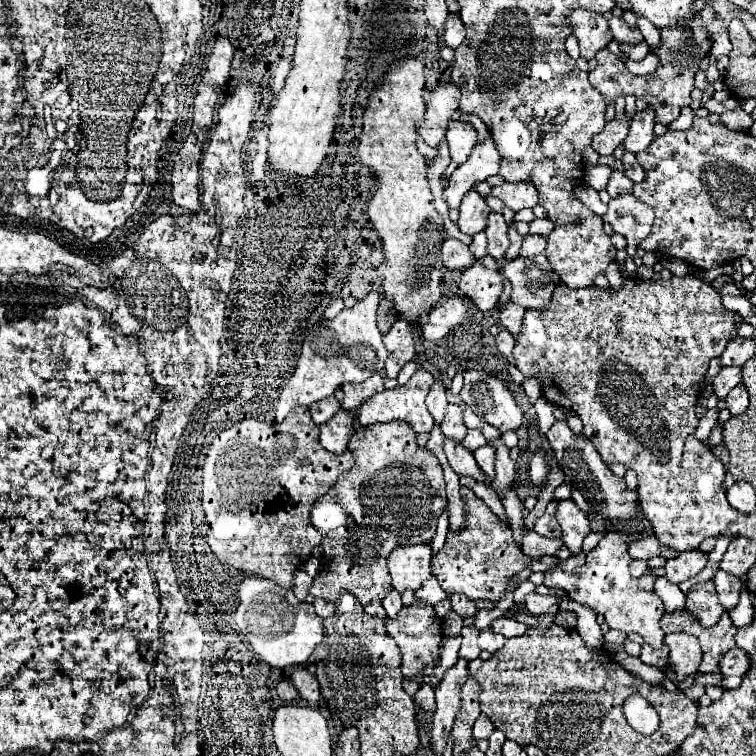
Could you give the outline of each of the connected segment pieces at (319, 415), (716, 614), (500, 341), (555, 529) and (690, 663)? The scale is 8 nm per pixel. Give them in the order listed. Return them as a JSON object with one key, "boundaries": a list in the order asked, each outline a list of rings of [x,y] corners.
{"boundaries":[[[[334,396],[324,398],[324,400],[320,400],[320,402],[316,402],[316,404],[310,406],[312,420],[314,420],[318,426],[324,424],[324,422],[328,422],[328,420],[332,418],[332,414],[336,414],[338,410],[340,410],[340,402],[338,402]]],[[[698,582],[692,586],[692,590],[686,596],[686,610],[704,626],[710,628],[714,626],[720,616],[726,612],[724,606],[718,602],[714,582]]],[[[500,330],[500,332],[498,332],[498,336],[496,336],[496,346],[498,346],[498,350],[508,358],[510,364],[514,364],[514,356],[512,356],[514,344],[516,344],[516,338],[514,338],[508,330]]],[[[550,502],[548,504],[548,510],[544,516],[540,516],[534,524],[534,530],[542,536],[548,536],[548,538],[560,538],[562,532],[560,532],[560,526],[556,524],[556,518],[554,518],[554,512],[556,512],[556,502]]],[[[678,632],[678,634],[666,634],[664,640],[670,646],[668,664],[678,680],[686,680],[688,676],[694,676],[698,672],[698,666],[702,662],[702,650],[696,636]]]]}

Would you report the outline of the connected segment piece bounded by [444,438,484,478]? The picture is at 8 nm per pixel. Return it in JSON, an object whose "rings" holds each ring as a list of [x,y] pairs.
{"rings":[[[450,438],[444,440],[444,452],[448,456],[448,462],[452,464],[454,472],[456,474],[466,474],[466,476],[472,476],[472,478],[482,478],[484,474],[480,472],[476,460],[474,460],[474,454],[464,448],[460,442],[454,442]]]}

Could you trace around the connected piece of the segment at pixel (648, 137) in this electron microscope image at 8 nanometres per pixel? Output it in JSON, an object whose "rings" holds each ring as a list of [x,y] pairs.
{"rings":[[[652,106],[644,108],[642,112],[636,112],[630,124],[628,138],[624,140],[624,148],[634,154],[646,150],[654,138],[654,124],[656,124],[656,114]]]}

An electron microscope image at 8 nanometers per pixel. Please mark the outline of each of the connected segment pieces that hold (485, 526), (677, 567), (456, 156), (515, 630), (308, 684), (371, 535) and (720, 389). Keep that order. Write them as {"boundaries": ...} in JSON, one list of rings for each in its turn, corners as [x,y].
{"boundaries":[[[[460,488],[462,500],[464,500],[464,512],[466,512],[466,520],[464,520],[464,528],[460,532],[450,532],[446,536],[444,548],[432,556],[432,574],[436,576],[438,584],[442,586],[442,590],[446,594],[466,594],[470,600],[492,600],[498,602],[504,596],[506,590],[506,582],[510,576],[518,574],[520,570],[530,568],[532,572],[546,572],[550,568],[554,568],[554,564],[560,564],[564,570],[568,572],[576,572],[576,568],[580,568],[580,564],[584,564],[584,554],[580,552],[578,556],[572,556],[568,560],[560,560],[556,562],[556,558],[552,556],[542,556],[536,560],[528,560],[528,556],[520,550],[520,546],[516,544],[516,540],[512,538],[512,530],[506,522],[502,522],[496,514],[492,514],[492,510],[470,490],[470,488]]],[[[688,550],[688,552],[680,554],[678,558],[666,562],[666,578],[672,584],[680,584],[680,582],[696,576],[706,566],[706,562],[708,562],[708,558],[704,552]]],[[[448,122],[446,140],[450,146],[450,158],[456,164],[464,164],[472,152],[472,146],[478,142],[476,130],[464,122]]],[[[498,618],[492,622],[490,626],[494,632],[502,634],[504,638],[514,638],[514,636],[524,636],[526,632],[526,624],[520,624],[514,618]]],[[[298,668],[290,674],[290,680],[294,682],[294,686],[298,688],[298,692],[304,700],[308,700],[310,704],[318,702],[320,686],[318,686],[318,680],[316,680],[314,674],[310,674],[306,668]]],[[[388,422],[388,424],[372,424],[360,428],[352,434],[348,442],[348,450],[354,454],[356,464],[352,470],[344,472],[338,482],[322,496],[312,508],[312,524],[322,534],[322,566],[310,594],[314,598],[324,598],[336,602],[338,594],[350,592],[354,594],[362,606],[372,600],[382,600],[388,594],[390,574],[386,570],[386,558],[396,546],[404,544],[428,544],[436,534],[436,522],[446,506],[444,492],[444,476],[442,468],[426,448],[416,446],[416,434],[404,422]]],[[[722,366],[716,380],[712,380],[712,386],[714,386],[716,396],[722,400],[740,382],[742,382],[742,366]]]]}

